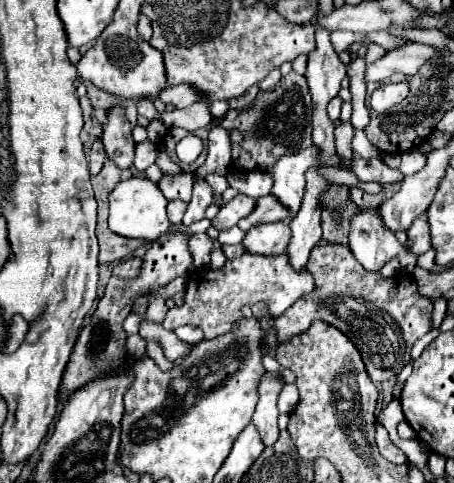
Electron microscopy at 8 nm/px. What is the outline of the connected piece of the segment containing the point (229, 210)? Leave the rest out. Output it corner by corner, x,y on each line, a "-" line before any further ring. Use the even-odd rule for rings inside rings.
237,195
227,205
221,207
219,215
213,219
213,227
217,227
219,231
235,227
243,217
247,217
255,209
255,205
257,205
255,199
251,199
247,195

